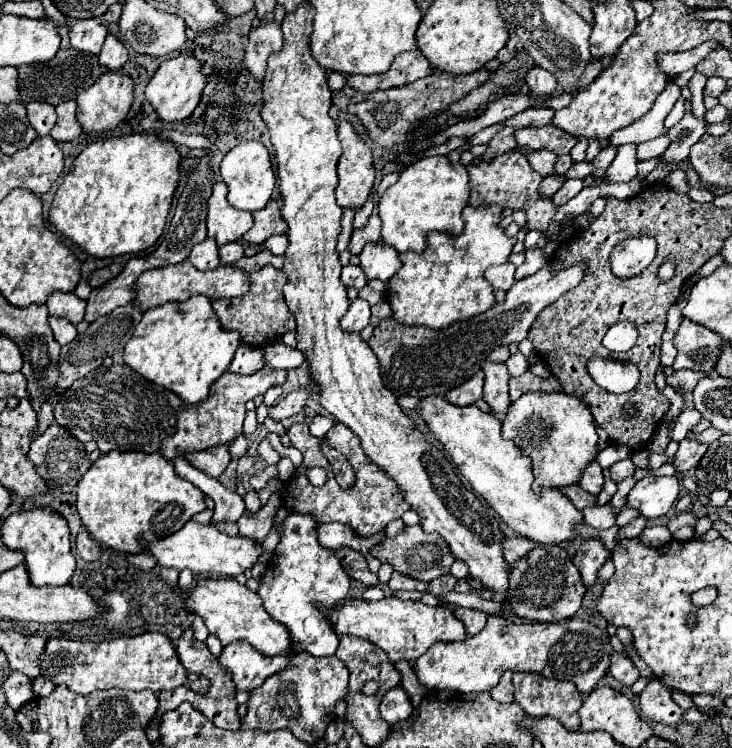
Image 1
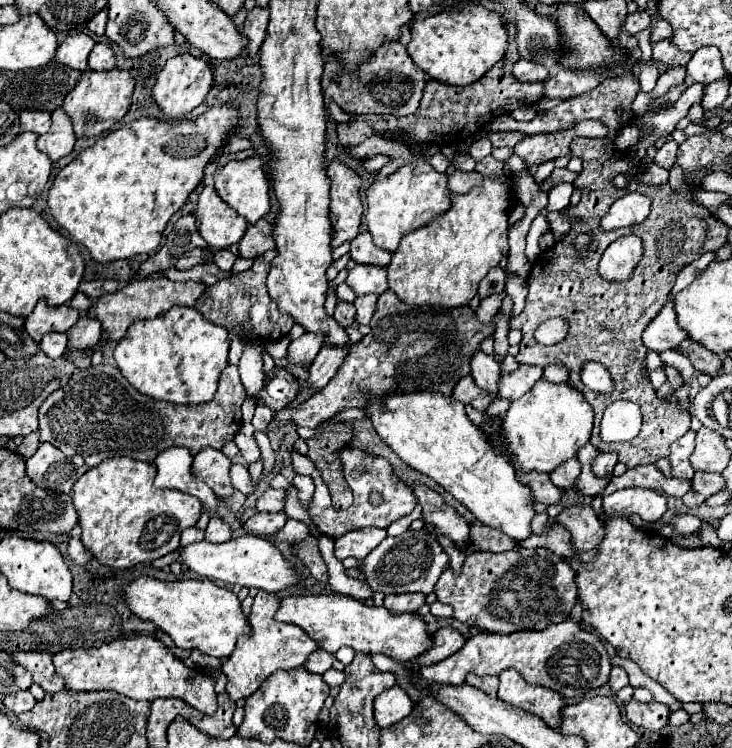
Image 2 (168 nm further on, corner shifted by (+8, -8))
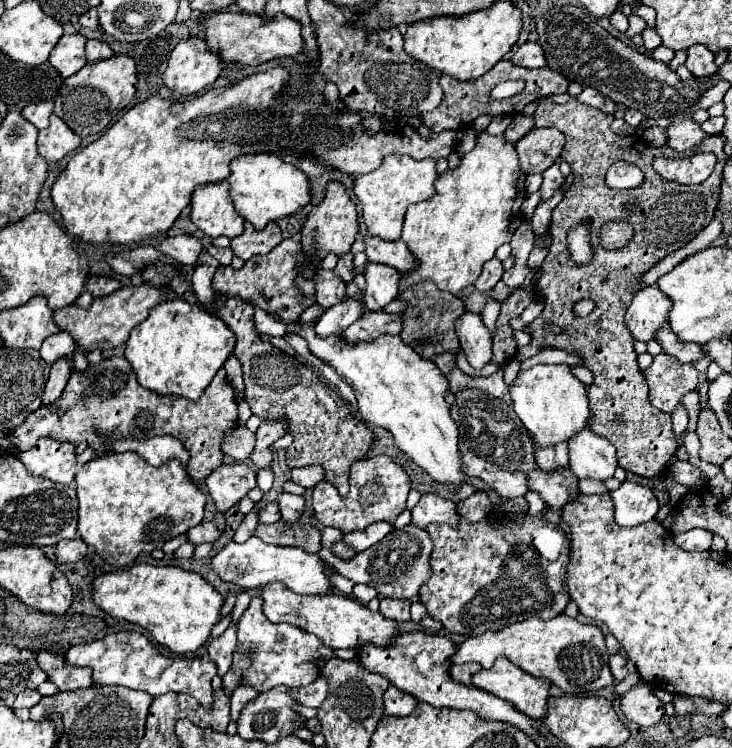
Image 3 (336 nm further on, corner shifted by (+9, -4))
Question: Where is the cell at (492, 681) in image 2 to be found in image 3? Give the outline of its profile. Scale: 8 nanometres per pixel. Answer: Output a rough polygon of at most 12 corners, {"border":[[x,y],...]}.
{"border":[[452,664],[450,676],[470,684],[470,676],[480,670],[478,664]]}

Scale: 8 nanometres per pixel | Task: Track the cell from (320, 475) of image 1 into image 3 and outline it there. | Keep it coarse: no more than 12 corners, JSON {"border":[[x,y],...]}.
{"border":[[408,524],[344,562],[322,526],[322,558],[354,584],[412,598],[430,578],[430,536]]}

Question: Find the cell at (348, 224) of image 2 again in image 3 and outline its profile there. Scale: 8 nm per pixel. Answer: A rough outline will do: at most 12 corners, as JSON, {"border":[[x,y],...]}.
{"border":[[330,182],[300,236],[308,260],[348,254],[356,204]]}

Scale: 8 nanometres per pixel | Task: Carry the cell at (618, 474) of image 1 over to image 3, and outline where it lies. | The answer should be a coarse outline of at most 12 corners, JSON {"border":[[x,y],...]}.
{"border":[[590,428],[568,442],[578,478],[608,480],[616,448]]}

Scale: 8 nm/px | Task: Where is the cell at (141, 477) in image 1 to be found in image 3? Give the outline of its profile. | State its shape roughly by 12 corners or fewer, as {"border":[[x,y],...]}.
{"border":[[104,454],[76,474],[78,534],[126,568],[198,526],[182,462]]}

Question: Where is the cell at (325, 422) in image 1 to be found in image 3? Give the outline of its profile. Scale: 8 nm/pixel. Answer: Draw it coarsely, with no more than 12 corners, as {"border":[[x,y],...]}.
{"border":[[294,468],[292,482],[314,488],[324,480],[322,468]]}

